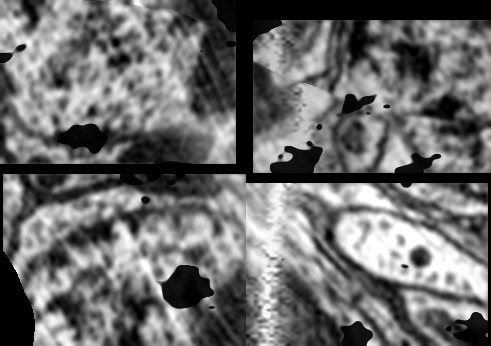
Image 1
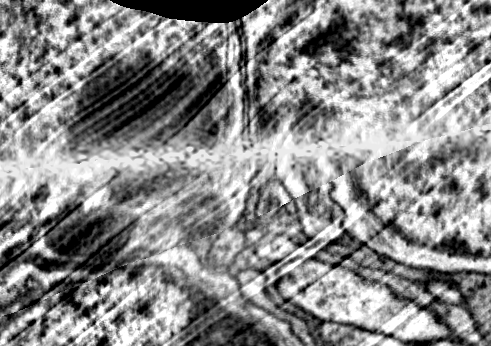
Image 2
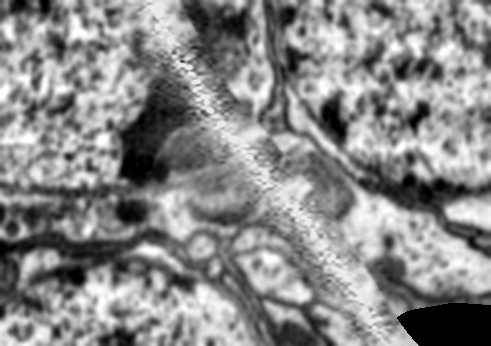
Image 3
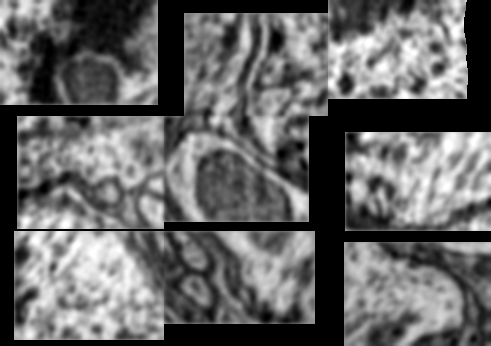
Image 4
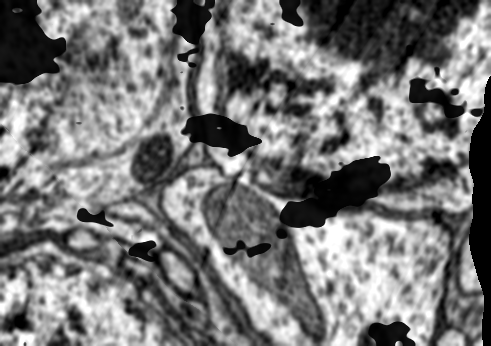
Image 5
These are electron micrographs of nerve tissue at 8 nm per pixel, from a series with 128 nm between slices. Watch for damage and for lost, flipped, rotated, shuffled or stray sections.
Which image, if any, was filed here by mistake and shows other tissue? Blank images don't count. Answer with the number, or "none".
none

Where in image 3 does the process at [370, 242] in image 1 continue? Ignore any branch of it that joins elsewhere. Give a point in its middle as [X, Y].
[265, 272]

